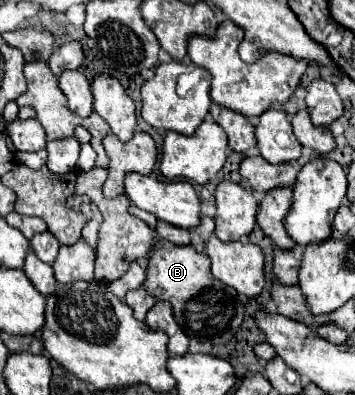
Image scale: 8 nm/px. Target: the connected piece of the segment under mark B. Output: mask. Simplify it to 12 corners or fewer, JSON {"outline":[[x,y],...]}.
{"outline":[[156,240],[144,290],[188,338],[226,344],[238,294],[190,244]]}

